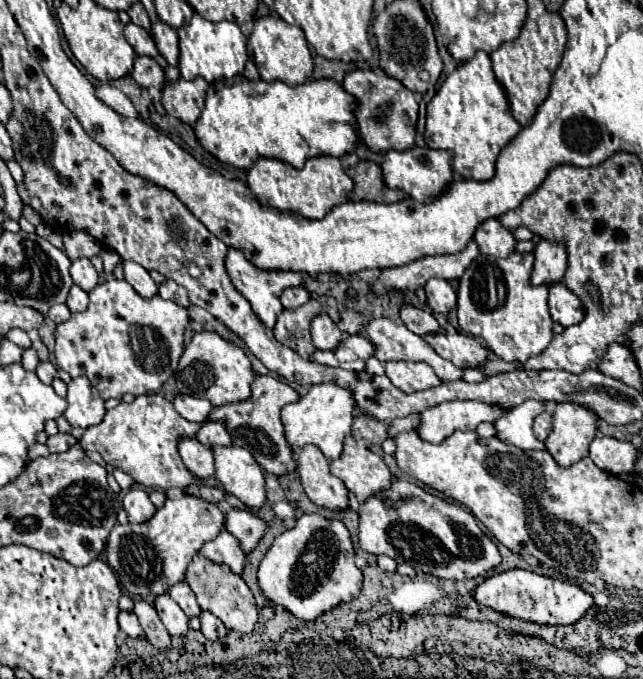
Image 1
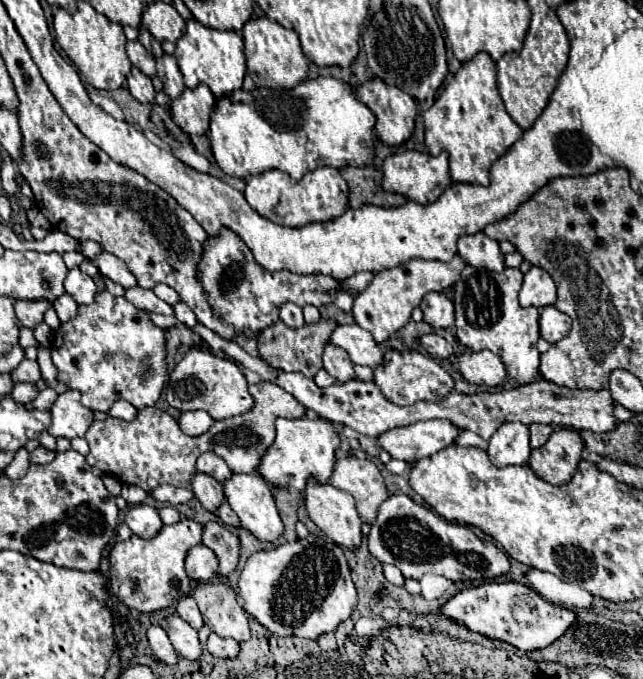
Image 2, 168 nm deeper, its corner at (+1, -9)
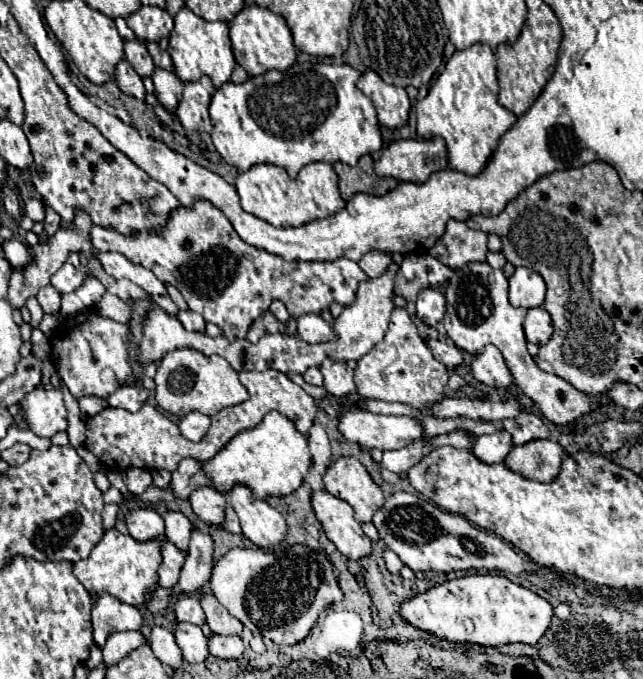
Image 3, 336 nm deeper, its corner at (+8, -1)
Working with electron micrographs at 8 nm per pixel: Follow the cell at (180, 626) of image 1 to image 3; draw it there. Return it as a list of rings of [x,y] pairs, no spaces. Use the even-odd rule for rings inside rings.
[[[176,623],[174,625],[174,637],[176,643],[184,655],[184,661],[188,663],[200,663],[208,657],[208,645],[202,629],[192,623]]]

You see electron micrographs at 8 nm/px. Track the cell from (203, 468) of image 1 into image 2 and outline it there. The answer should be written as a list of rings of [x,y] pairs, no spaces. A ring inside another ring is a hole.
[[[195,473],[193,477],[193,495],[199,499],[203,509],[215,513],[219,509],[219,503],[225,501],[223,485],[217,483],[213,477],[205,473]]]

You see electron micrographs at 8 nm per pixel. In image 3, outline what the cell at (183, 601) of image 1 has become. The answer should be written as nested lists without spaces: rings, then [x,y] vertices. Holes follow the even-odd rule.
[[[182,595],[174,603],[174,613],[176,613],[178,621],[186,621],[186,623],[194,623],[194,625],[202,625],[206,621],[196,595]]]

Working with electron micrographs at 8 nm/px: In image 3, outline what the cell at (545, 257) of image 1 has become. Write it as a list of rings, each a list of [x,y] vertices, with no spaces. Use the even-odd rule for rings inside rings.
[[[516,267],[510,277],[510,303],[514,307],[540,307],[544,303],[546,283],[540,273],[528,267]]]

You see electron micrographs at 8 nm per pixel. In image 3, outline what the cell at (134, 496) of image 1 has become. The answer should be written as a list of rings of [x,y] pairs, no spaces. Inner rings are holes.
[[[134,507],[124,517],[128,533],[136,541],[148,541],[164,533],[164,521],[152,507]]]

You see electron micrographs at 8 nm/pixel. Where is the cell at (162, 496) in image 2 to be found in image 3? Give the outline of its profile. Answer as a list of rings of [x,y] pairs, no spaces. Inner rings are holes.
[[[128,469],[124,473],[124,483],[134,495],[142,495],[146,489],[154,485],[152,475],[146,469]]]

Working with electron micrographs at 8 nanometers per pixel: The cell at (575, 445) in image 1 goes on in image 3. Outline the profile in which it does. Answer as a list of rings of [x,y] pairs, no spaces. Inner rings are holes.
[[[534,439],[526,445],[514,447],[504,463],[528,479],[548,483],[560,473],[562,455],[564,449],[560,443],[550,439]]]

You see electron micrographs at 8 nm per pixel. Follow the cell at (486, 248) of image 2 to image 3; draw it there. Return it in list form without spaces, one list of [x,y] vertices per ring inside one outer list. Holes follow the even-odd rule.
[[[454,219],[448,221],[446,233],[430,249],[430,255],[452,269],[460,269],[472,261],[486,261],[486,253],[486,233],[470,229],[466,223]]]

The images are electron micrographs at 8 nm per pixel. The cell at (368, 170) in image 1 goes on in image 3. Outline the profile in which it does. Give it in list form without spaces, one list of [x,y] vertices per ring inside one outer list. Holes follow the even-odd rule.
[[[364,155],[358,165],[350,167],[346,163],[334,163],[334,169],[340,177],[340,193],[342,199],[348,201],[356,193],[370,193],[370,195],[386,195],[392,191],[398,181],[378,177],[374,171],[374,161],[370,155]]]

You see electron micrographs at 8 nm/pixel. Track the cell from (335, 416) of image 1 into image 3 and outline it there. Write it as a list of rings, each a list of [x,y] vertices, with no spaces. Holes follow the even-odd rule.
[[[270,411],[258,427],[236,435],[216,459],[206,461],[204,469],[218,491],[230,491],[234,483],[244,483],[258,499],[266,499],[270,495],[290,495],[296,491],[312,469],[312,455],[308,437],[296,429],[294,421],[278,411]]]

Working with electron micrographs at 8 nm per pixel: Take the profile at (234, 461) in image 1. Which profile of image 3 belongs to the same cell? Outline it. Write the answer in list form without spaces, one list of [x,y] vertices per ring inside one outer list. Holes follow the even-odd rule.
[[[236,483],[226,493],[232,509],[240,517],[240,525],[244,535],[262,549],[272,549],[280,545],[286,535],[284,517],[268,505],[264,499],[256,499],[252,489],[244,483]]]

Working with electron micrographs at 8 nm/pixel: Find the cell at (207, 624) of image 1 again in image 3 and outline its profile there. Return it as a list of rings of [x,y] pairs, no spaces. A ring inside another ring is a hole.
[[[210,635],[208,649],[214,657],[220,659],[240,659],[244,653],[244,643],[234,635]]]

